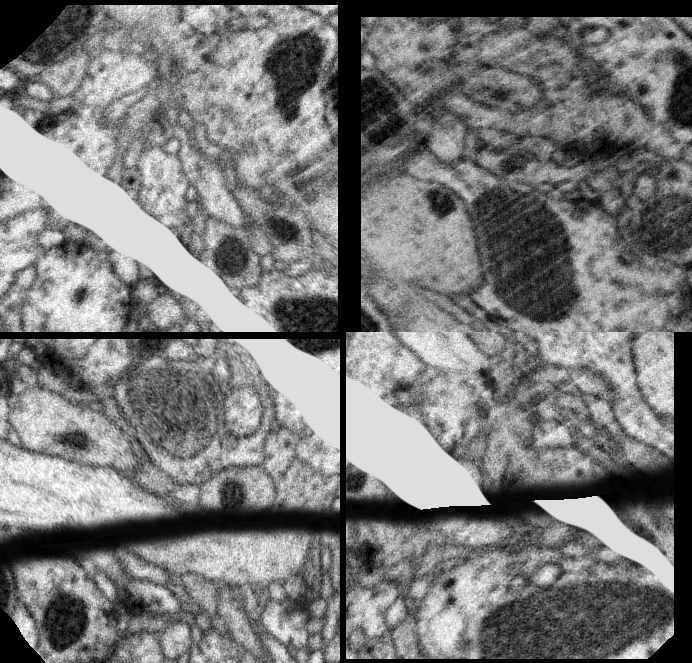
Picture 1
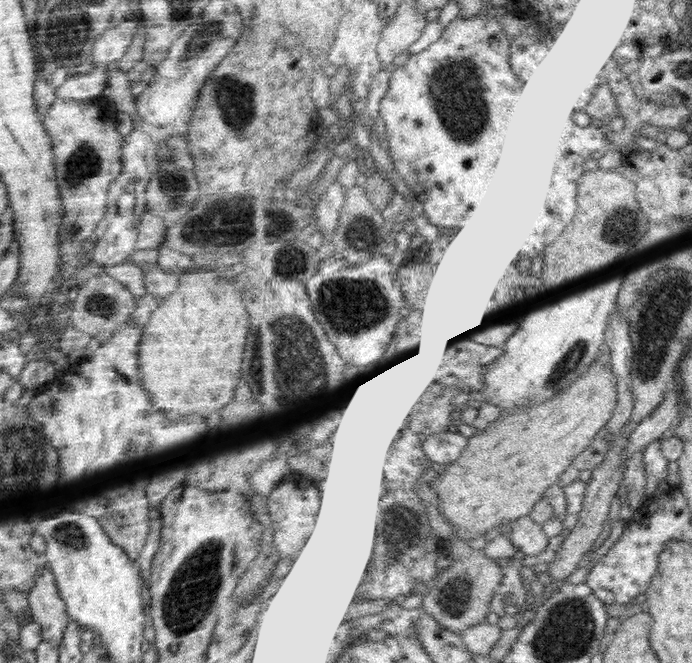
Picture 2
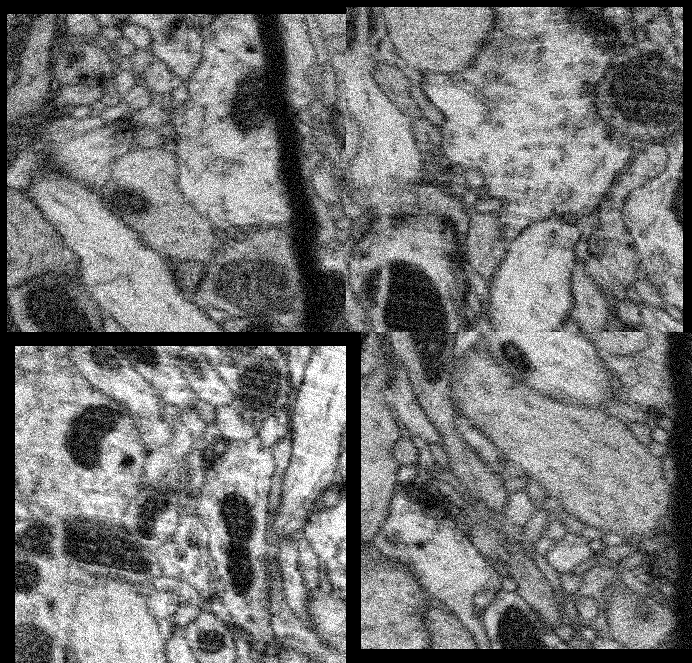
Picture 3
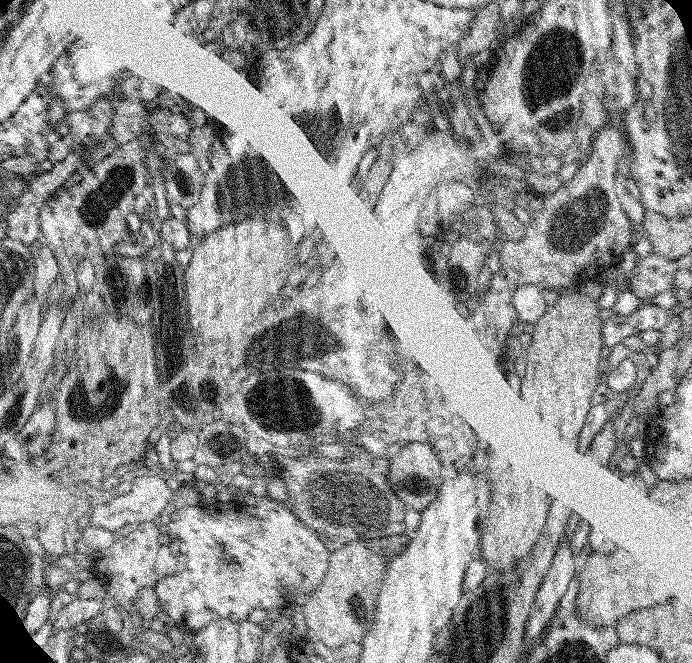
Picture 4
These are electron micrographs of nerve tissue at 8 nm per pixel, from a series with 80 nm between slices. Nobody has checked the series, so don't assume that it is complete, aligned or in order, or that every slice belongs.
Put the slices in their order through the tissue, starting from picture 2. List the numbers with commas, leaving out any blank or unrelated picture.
2, 3, 4, 1

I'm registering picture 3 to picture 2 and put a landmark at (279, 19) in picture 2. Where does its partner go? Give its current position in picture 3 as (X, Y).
(27, 351)

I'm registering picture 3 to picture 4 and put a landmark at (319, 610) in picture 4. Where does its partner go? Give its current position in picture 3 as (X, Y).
(156, 167)

